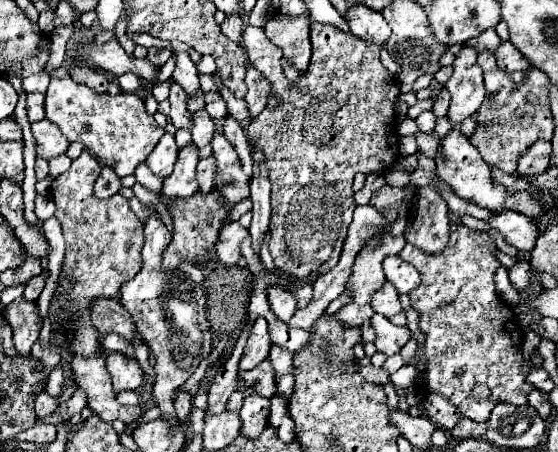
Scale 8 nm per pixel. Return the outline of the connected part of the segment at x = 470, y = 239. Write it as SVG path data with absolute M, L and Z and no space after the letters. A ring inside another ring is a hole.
M459 222L451 224L449 242L447 242L445 250L441 250L439 254L427 254L427 252L415 248L413 244L407 244L399 252L399 256L405 262L413 264L421 274L421 286L409 294L411 306L421 312L419 330L425 334L423 354L427 358L427 372L423 374L425 378L419 380L417 388L423 396L427 396L431 392L447 396L459 408L459 412L463 416L467 416L475 422L485 422L497 400L515 404L515 406L527 404L527 394L533 390L533 386L525 382L527 366L525 366L525 360L521 354L523 330L519 328L509 304L499 298L495 282L493 282L493 276L495 276L497 268L501 266L499 260L493 256L493 252L495 252L493 240L485 232L471 230ZM477 384L485 384L491 390L491 396L483 398L483 400L473 398L471 390Z

